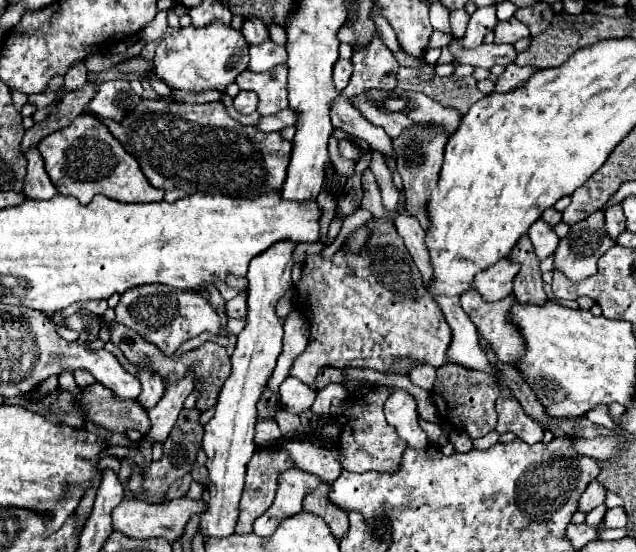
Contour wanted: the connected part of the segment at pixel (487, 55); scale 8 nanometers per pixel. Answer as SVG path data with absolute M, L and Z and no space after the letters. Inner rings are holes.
M452 37L448 43L450 53L454 55L454 63L460 65L472 65L472 67L484 67L490 69L494 65L510 65L516 61L516 49L514 45L478 45L476 49L468 49L462 45L462 39Z

